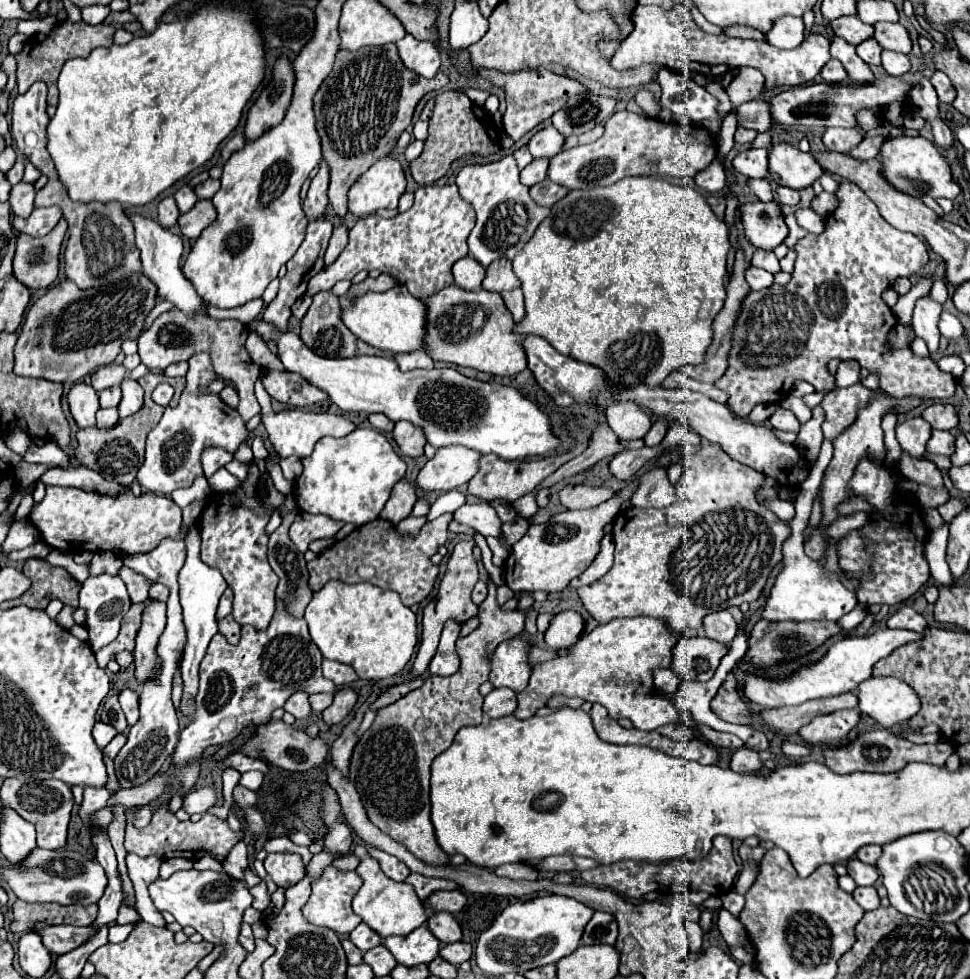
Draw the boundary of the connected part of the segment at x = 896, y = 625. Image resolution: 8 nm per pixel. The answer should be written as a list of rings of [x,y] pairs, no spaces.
[[[900,607],[894,615],[888,617],[886,625],[888,629],[910,629],[922,633],[926,629],[926,619],[920,613],[916,613],[912,607]]]

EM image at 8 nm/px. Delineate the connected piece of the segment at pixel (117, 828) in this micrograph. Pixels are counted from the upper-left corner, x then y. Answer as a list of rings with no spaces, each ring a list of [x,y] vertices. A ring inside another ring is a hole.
[[[112,805],[110,811],[114,811],[114,823],[110,823],[108,827],[108,835],[110,835],[110,841],[112,841],[112,847],[116,851],[116,857],[118,857],[118,871],[120,871],[120,877],[122,877],[122,887],[124,887],[124,903],[126,905],[134,905],[134,893],[132,893],[132,883],[128,879],[128,873],[126,873],[126,863],[124,863],[124,857],[126,857],[126,849],[124,849],[124,805]]]

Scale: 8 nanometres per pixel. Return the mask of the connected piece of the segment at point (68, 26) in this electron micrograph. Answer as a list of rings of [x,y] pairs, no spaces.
[[[62,21],[62,23],[56,23],[54,29],[48,35],[32,37],[30,41],[26,41],[24,49],[16,55],[16,61],[18,61],[18,91],[26,93],[26,89],[32,83],[44,81],[48,85],[48,103],[58,105],[56,81],[58,81],[62,63],[66,63],[68,59],[76,59],[76,57],[86,57],[96,47],[110,47],[114,31],[116,31],[114,25],[86,25],[84,21],[78,21],[78,23]]]

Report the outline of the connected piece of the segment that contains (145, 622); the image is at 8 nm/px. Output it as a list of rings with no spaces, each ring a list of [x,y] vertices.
[[[150,601],[144,615],[142,615],[142,627],[136,637],[136,649],[134,649],[134,675],[138,683],[144,683],[146,679],[154,679],[154,671],[158,671],[158,639],[166,627],[166,603]]]

